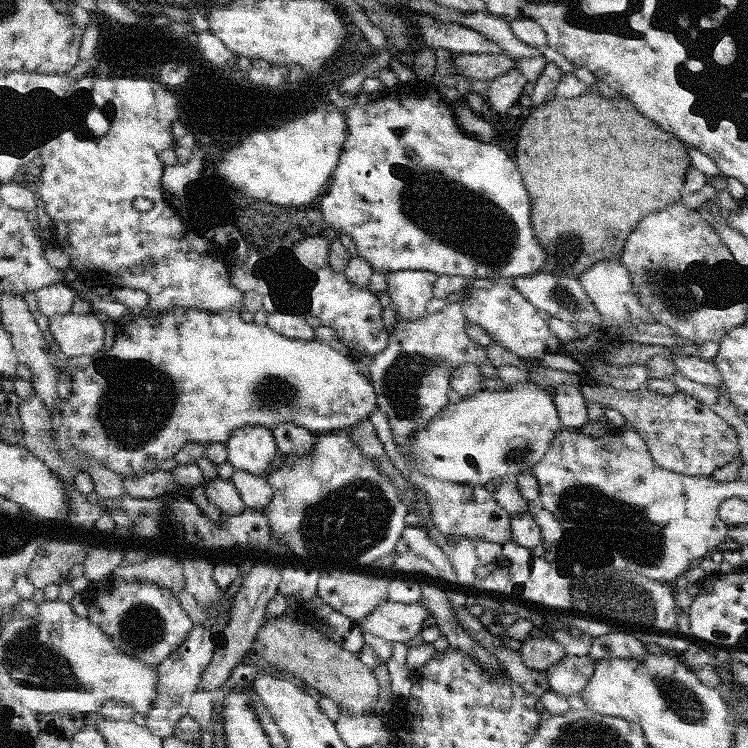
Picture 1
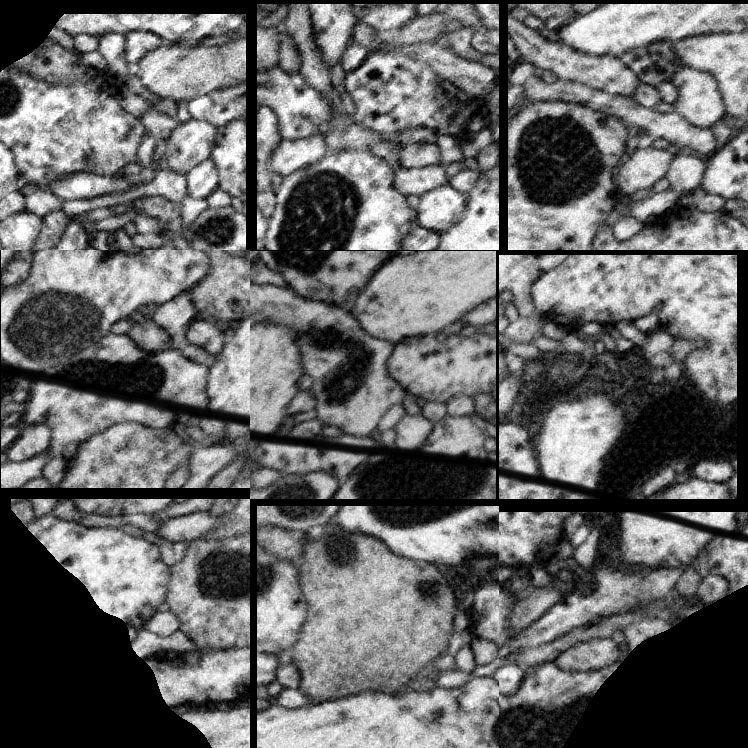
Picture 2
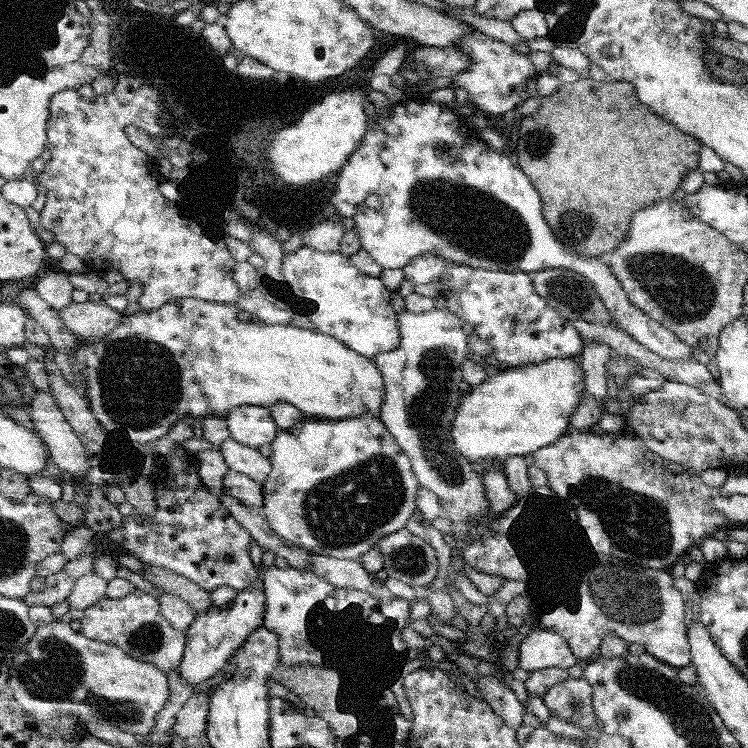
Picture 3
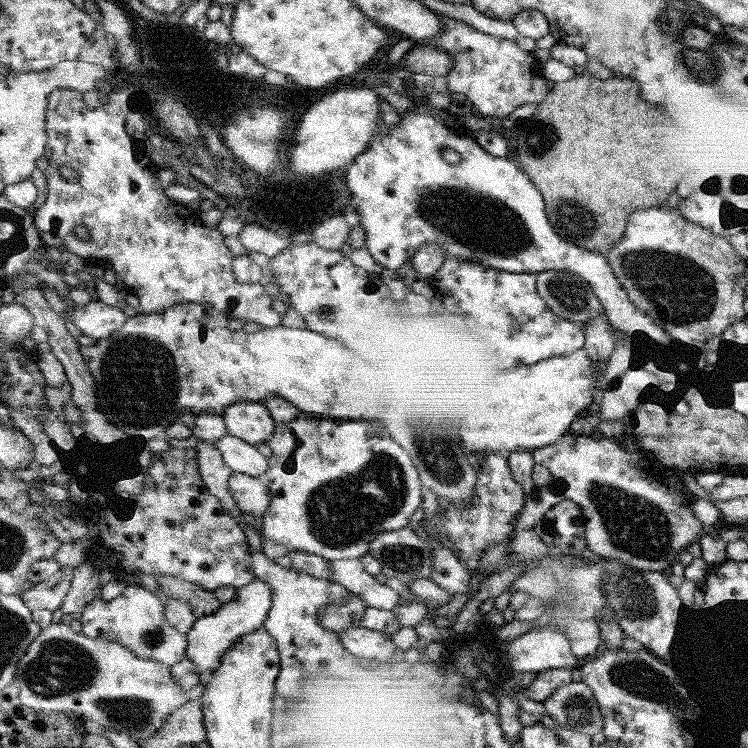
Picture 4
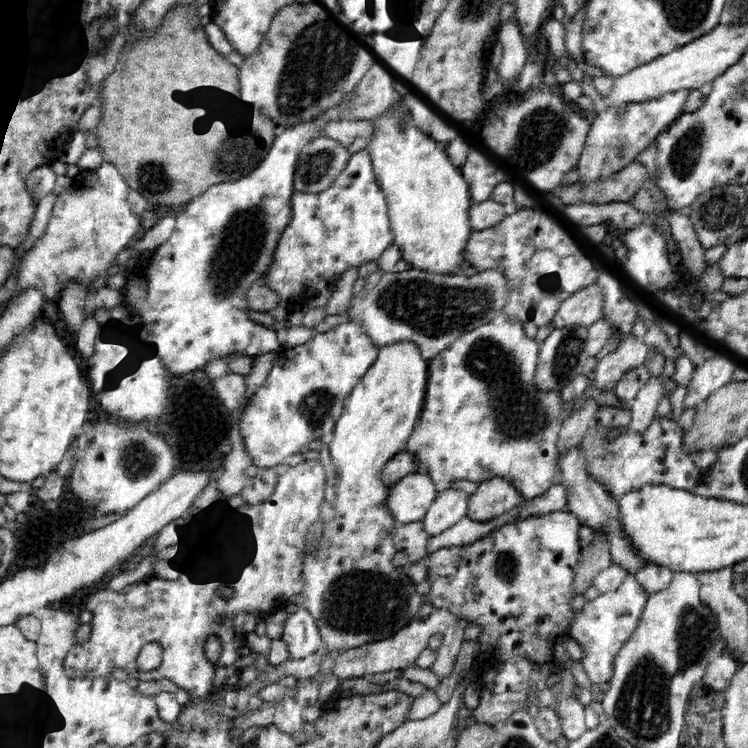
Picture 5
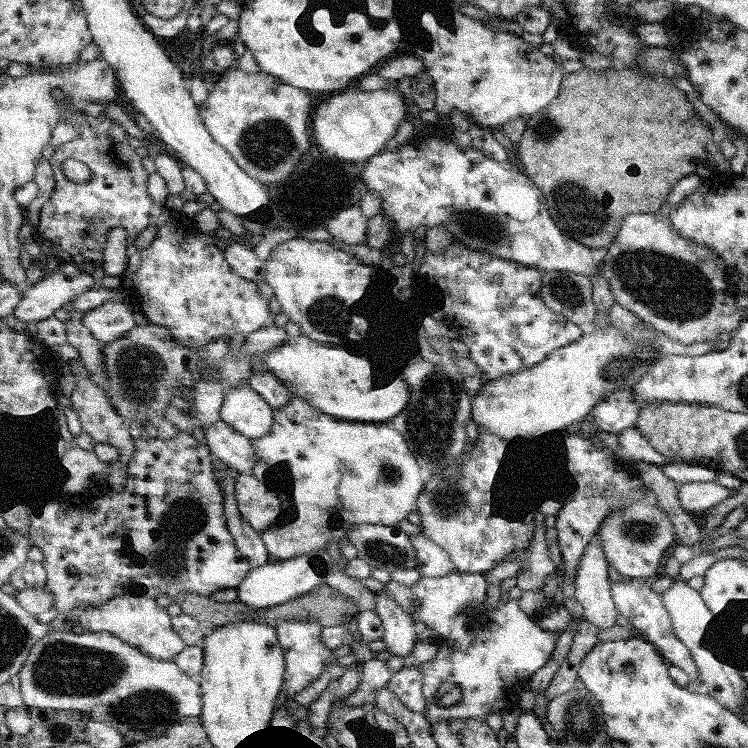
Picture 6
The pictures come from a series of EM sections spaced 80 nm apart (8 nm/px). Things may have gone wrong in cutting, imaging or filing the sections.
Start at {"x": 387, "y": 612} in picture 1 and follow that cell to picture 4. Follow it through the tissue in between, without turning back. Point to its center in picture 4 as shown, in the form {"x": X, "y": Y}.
{"x": 372, "y": 645}

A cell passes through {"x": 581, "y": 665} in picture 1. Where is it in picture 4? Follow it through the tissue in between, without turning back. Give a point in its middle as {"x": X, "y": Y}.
{"x": 575, "y": 707}

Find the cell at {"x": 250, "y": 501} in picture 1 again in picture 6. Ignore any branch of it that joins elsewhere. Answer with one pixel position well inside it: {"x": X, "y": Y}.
{"x": 238, "y": 452}

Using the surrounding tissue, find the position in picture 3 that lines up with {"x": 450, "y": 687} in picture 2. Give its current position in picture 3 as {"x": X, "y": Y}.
{"x": 584, "y": 59}

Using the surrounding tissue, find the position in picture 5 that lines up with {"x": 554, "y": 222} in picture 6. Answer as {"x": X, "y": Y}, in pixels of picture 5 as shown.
{"x": 243, "y": 174}

